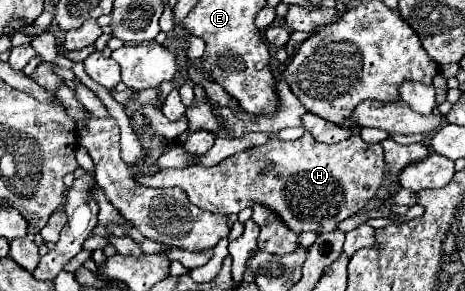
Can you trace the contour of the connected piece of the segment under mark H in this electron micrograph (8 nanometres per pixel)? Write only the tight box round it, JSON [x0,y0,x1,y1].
[135,135,387,233]

